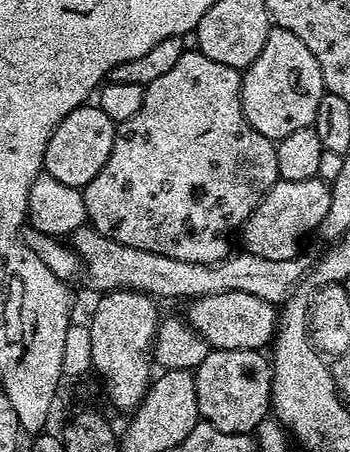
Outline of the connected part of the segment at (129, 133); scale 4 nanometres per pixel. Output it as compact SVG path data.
M183 51L181 60L177 60L177 64L173 64L173 68L169 68L169 72L164 72L162 76L157 76L157 80L150 82L143 92L143 99L141 100L141 108L137 108L137 116L129 116L129 120L118 123L115 128L115 139L113 140L113 152L109 152L109 160L105 164L105 168L101 168L101 172L97 172L97 176L93 176L93 180L89 180L89 184L82 187L82 194L85 202L85 212L87 213L87 222L96 230L101 232L101 236L110 236L113 240L117 240L121 244L129 244L129 248L141 248L145 252L157 252L161 256L173 256L173 260L187 260L189 264L213 264L226 258L228 254L232 253L233 246L231 246L231 233L238 231L243 223L247 221L248 216L257 208L257 204L269 192L269 188L273 188L275 182L280 181L279 173L277 172L277 152L275 151L276 143L272 139L261 136L261 132L257 132L247 123L247 117L243 111L241 104L241 88L243 87L243 80L240 71L229 68L229 64L217 64L217 60L209 60L209 56L195 51Z

